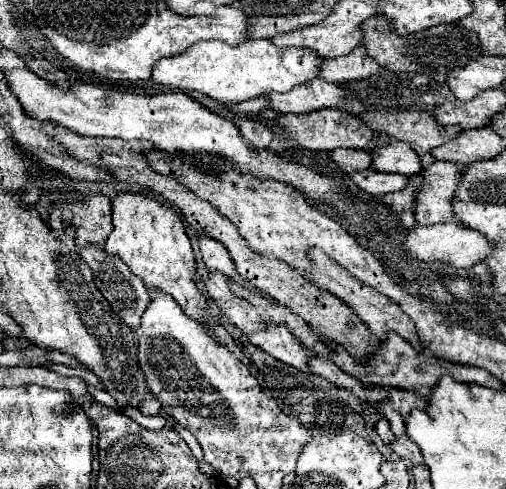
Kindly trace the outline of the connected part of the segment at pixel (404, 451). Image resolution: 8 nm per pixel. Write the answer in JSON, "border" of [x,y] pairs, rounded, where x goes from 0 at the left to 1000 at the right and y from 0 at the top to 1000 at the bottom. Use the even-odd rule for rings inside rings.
{"border":[[[804,890],[785,894],[781,906],[773,910],[773,918],[777,918],[789,935],[796,935],[804,947],[812,947],[812,951],[836,951],[832,922],[824,922],[824,910],[820,910]]]}

